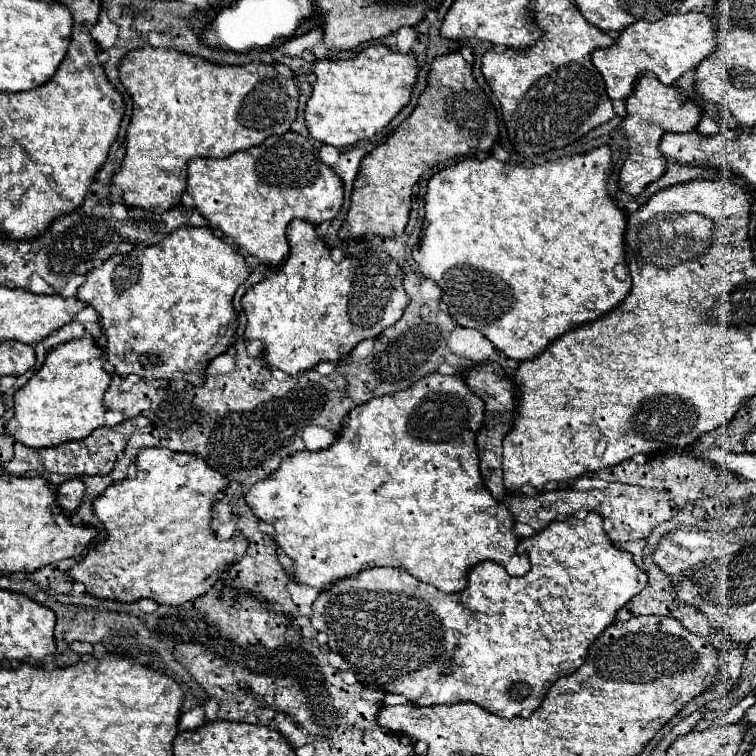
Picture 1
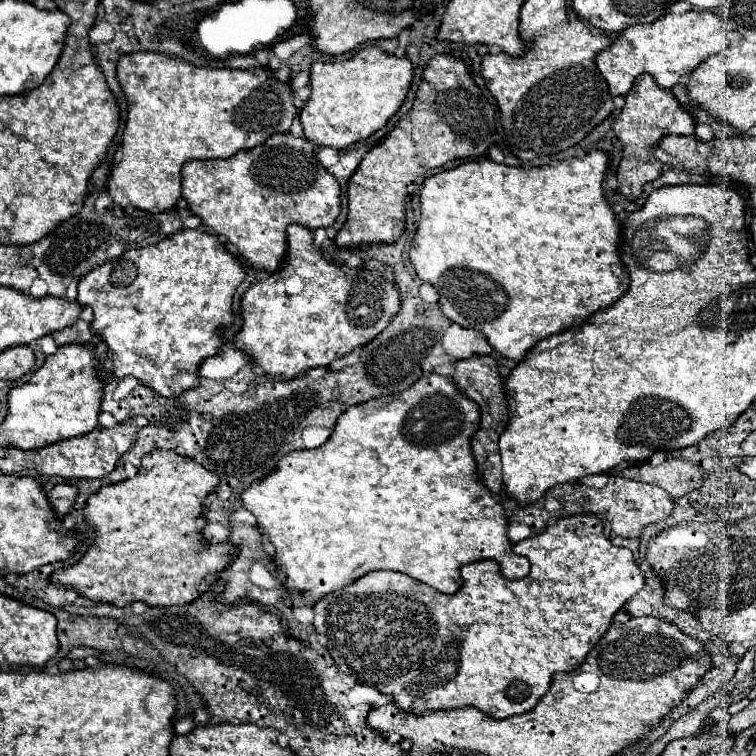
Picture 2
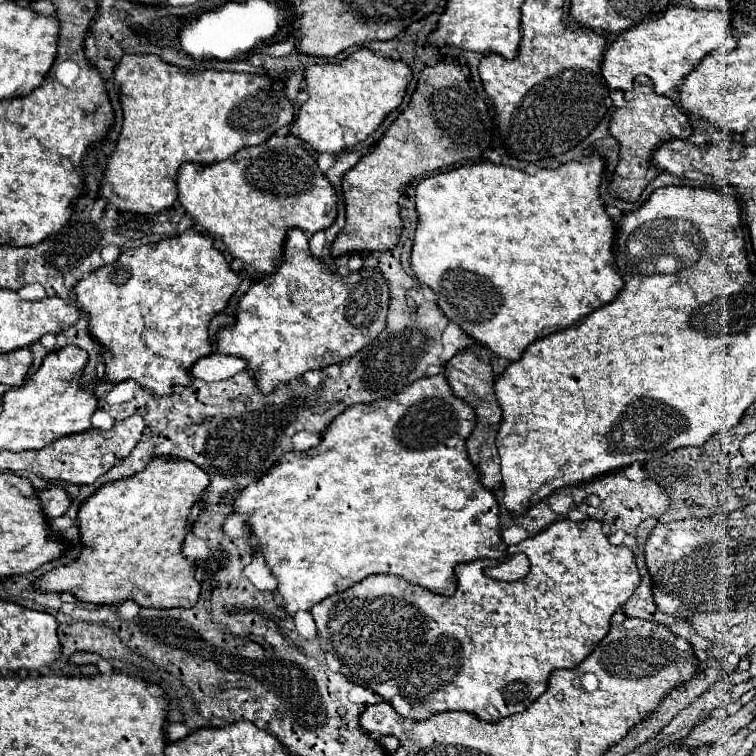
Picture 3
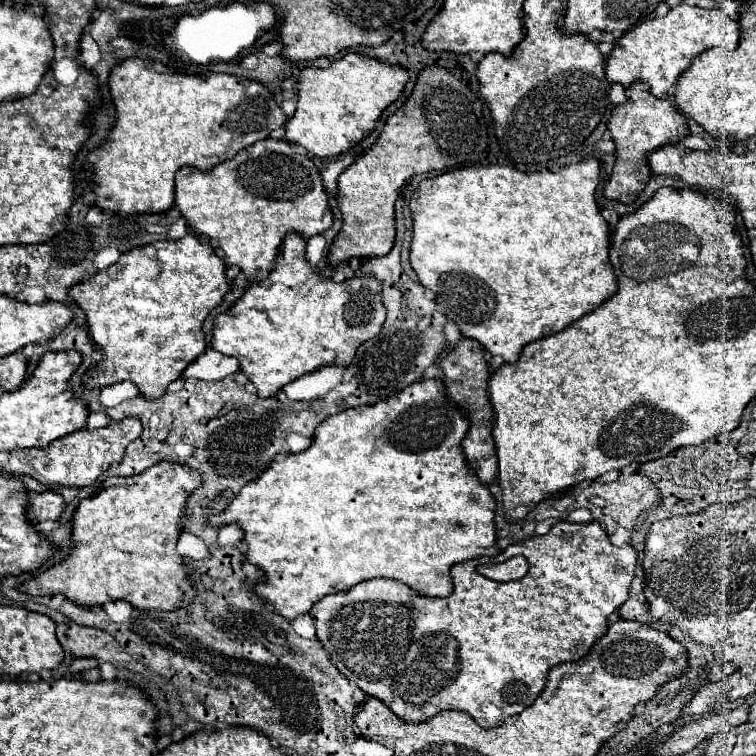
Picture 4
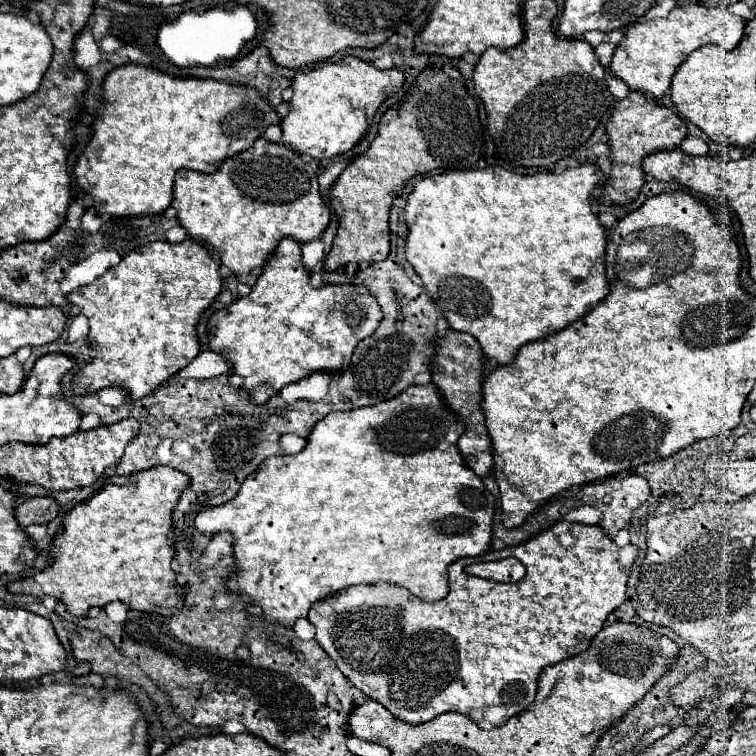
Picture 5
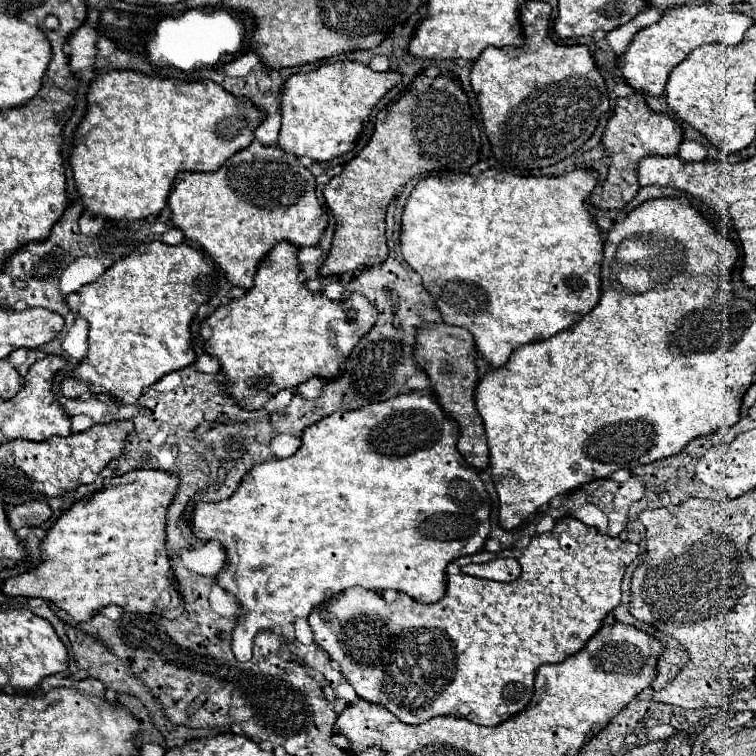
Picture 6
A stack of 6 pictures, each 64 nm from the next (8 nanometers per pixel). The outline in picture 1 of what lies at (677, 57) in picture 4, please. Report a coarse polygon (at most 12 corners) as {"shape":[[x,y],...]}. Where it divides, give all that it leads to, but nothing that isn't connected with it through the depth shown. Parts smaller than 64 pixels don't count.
{"shape":[[706,14],[628,26],[592,64],[612,100],[650,71],[666,86],[716,48]]}

